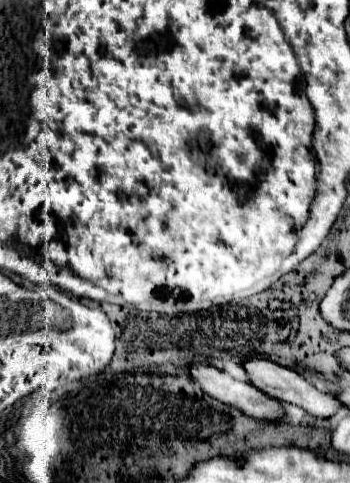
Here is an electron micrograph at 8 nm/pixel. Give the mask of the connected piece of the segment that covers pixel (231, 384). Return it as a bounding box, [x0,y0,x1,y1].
[189,365,285,421]

